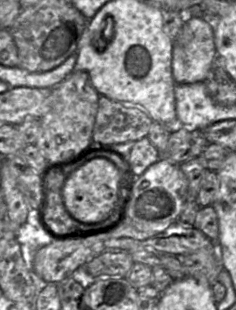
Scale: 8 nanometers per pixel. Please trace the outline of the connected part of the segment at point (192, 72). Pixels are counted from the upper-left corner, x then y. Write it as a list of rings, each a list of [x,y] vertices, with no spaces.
[[[187,16],[173,41],[172,75],[175,83],[203,82],[216,56],[211,26],[201,16]]]

